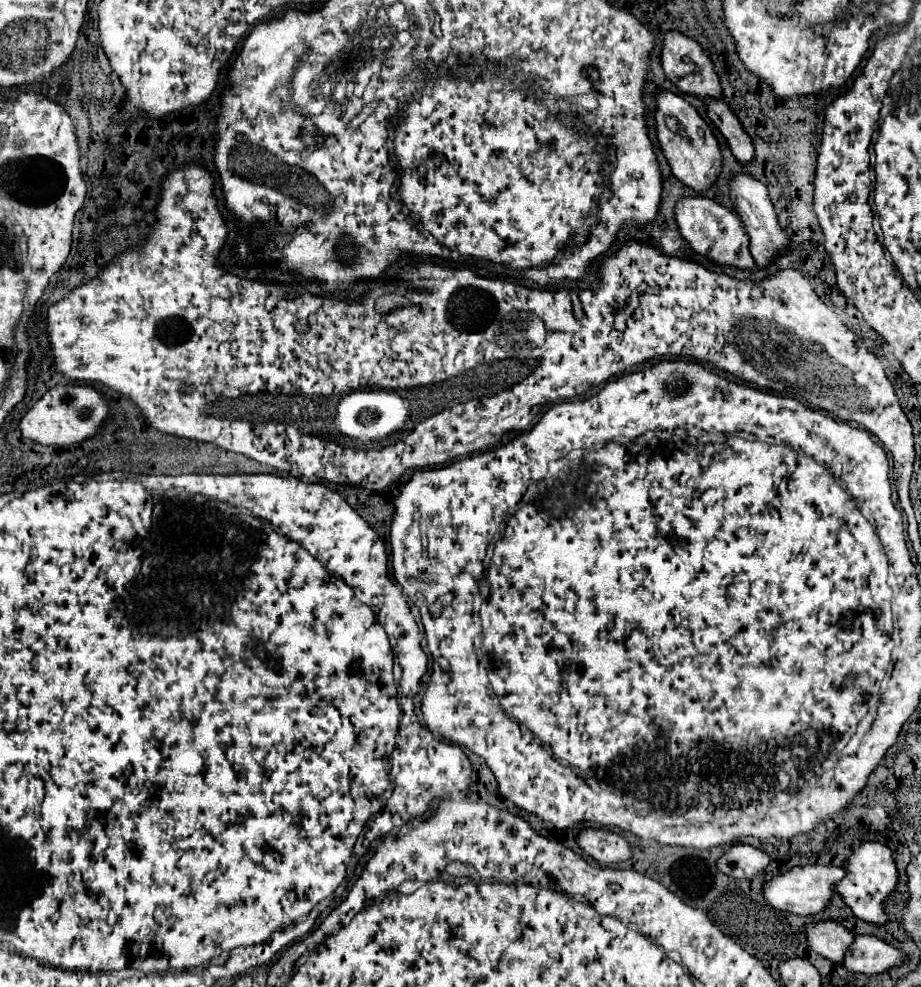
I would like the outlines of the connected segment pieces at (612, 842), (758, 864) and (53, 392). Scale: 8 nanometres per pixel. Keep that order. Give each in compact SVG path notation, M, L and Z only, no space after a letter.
M586 827L586 829L580 829L576 843L584 853L594 857L602 865L620 863L630 857L628 843L618 833L612 833L612 831Z
M734 843L716 861L716 869L730 877L752 879L762 873L768 863L770 857L762 849L756 849L748 843Z
M68 383L66 387L54 387L46 391L38 399L38 403L30 407L26 415L20 419L20 431L26 439L32 439L36 443L66 447L96 435L106 417L108 417L108 403L98 391L94 391L92 387L74 387Z

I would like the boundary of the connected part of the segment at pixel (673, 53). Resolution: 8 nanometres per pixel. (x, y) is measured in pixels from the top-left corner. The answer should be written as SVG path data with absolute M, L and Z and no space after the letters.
M666 31L662 35L662 49L660 49L660 61L666 77L684 93L696 95L696 97L722 97L720 81L714 71L714 65L708 57L708 53L690 37L682 35L680 31Z

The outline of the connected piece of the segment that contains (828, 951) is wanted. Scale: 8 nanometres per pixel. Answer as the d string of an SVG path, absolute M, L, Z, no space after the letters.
M826 919L826 921L818 921L818 923L810 923L806 927L806 935L808 935L808 945L810 949L814 949L816 953L820 953L822 957L840 963L844 953L848 951L854 933L848 931L842 923Z

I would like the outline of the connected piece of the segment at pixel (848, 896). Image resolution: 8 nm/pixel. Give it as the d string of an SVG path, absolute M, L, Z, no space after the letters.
M878 841L860 843L858 847L852 849L852 855L844 861L844 871L846 871L844 879L840 879L840 883L836 885L842 901L854 911L858 919L884 925L888 917L882 909L882 901L896 889L896 883L898 883L898 873L896 873L890 847Z

